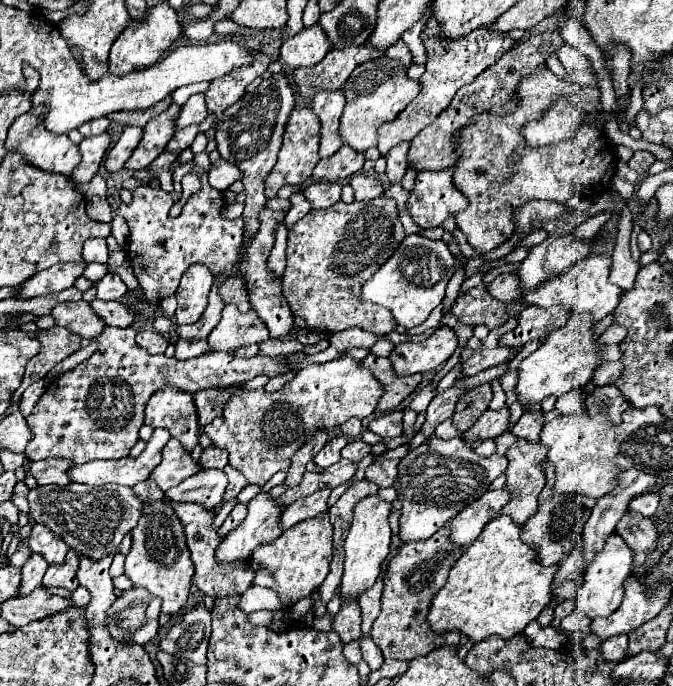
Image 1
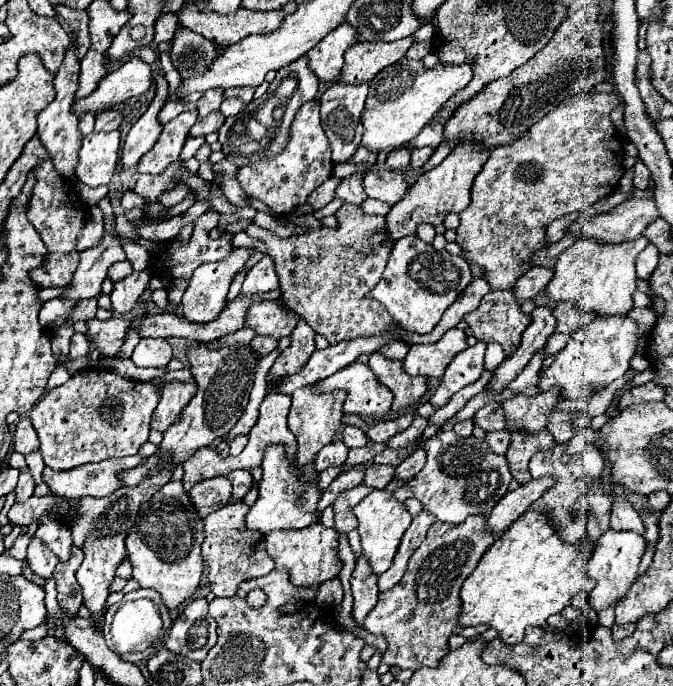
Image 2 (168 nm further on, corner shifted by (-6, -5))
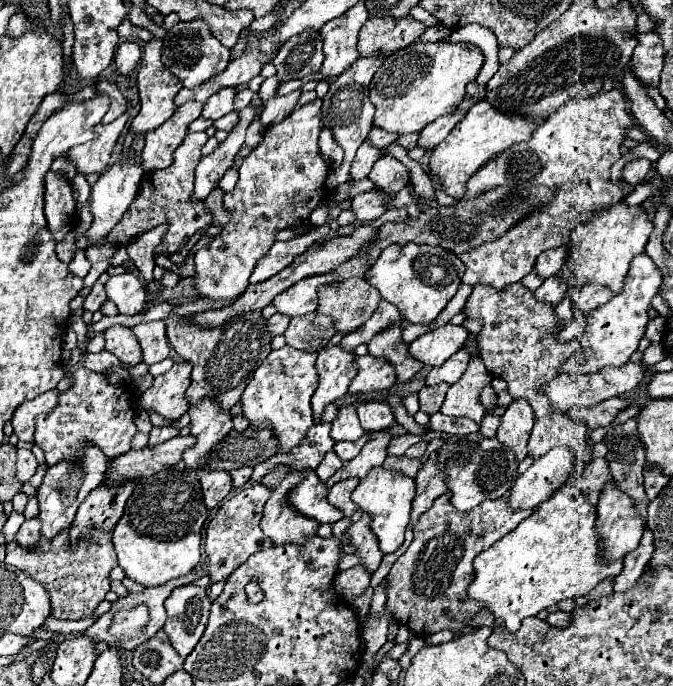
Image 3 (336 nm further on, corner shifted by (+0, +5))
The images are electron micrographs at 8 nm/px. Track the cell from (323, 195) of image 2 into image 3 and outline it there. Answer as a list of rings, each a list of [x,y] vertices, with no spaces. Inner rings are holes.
[[[377,54],[377,56],[359,58],[357,62],[353,62],[353,64],[337,78],[335,84],[329,86],[329,92],[327,92],[327,96],[323,98],[323,108],[321,108],[323,124],[333,130],[335,140],[337,140],[339,145],[345,150],[345,160],[343,160],[341,166],[331,170],[327,176],[325,186],[328,190],[333,190],[350,179],[349,173],[353,156],[355,156],[359,144],[361,144],[361,142],[365,140],[365,136],[369,134],[369,130],[373,128],[375,106],[373,106],[371,100],[369,100],[369,82],[371,82],[373,74],[377,72],[377,68],[383,64],[383,60],[385,60],[385,56],[379,56],[379,54]]]

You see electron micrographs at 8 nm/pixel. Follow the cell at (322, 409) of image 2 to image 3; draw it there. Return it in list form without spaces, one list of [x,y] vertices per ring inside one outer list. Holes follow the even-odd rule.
[[[341,344],[321,350],[317,354],[317,372],[319,372],[319,386],[311,398],[315,422],[319,422],[323,408],[327,404],[347,394],[351,380],[357,376],[355,354],[347,352]]]

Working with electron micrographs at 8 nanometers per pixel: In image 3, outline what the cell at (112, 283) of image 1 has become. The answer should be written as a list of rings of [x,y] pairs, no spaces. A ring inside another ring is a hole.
[[[125,272],[121,276],[111,276],[105,284],[107,298],[117,304],[121,314],[133,316],[145,310],[147,304],[147,290],[137,274]]]

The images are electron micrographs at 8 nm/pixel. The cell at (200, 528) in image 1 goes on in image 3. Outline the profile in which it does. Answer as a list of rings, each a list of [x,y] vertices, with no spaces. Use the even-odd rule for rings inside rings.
[[[265,484],[249,486],[249,488],[241,490],[239,494],[235,494],[233,498],[229,498],[219,508],[215,518],[209,522],[207,534],[205,534],[205,552],[209,556],[209,574],[211,574],[213,582],[227,580],[229,574],[235,568],[239,568],[253,552],[273,546],[271,538],[267,538],[263,534],[263,530],[259,528],[259,522],[263,516],[263,506],[269,500],[269,496],[271,496],[271,490]]]

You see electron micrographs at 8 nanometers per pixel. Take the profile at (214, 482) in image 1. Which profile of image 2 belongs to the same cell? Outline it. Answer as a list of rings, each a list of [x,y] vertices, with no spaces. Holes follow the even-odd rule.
[[[225,476],[203,480],[189,490],[189,498],[197,514],[207,516],[231,500],[231,482]]]

